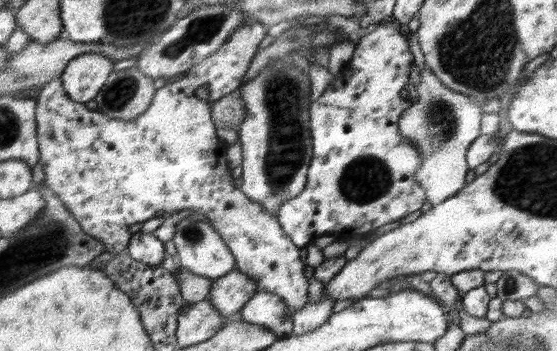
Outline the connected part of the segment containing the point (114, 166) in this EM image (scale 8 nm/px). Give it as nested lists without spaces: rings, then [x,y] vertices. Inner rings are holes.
[[[249,19],[241,23],[218,52],[183,73],[175,82],[161,87],[149,108],[133,121],[110,119],[98,110],[89,109],[85,103],[73,100],[63,90],[60,76],[52,78],[34,94],[37,102],[38,142],[41,146],[39,164],[45,172],[43,183],[64,200],[85,234],[100,240],[107,252],[118,255],[127,250],[133,234],[126,227],[144,223],[155,217],[159,210],[164,213],[189,209],[194,210],[193,213],[201,212],[211,220],[210,225],[230,248],[235,257],[236,270],[253,278],[260,291],[280,295],[293,314],[313,302],[311,267],[305,261],[305,254],[301,254],[302,246],[297,246],[285,234],[277,216],[265,210],[260,202],[247,198],[241,186],[237,186],[237,178],[233,178],[233,166],[229,166],[230,144],[221,138],[221,130],[217,130],[211,110],[214,102],[242,86],[243,76],[267,32],[268,27],[257,20]],[[201,86],[209,86],[208,100],[197,97],[197,88]]]

